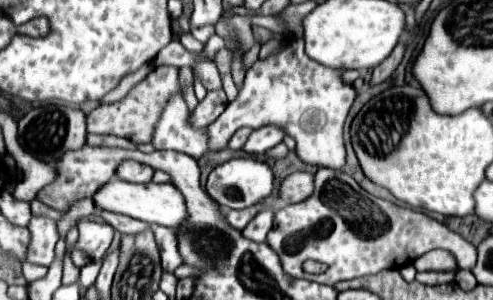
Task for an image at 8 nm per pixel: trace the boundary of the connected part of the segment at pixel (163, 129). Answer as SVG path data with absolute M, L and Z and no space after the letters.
M180 68L180 90L166 102L152 136L152 146L156 150L184 152L192 158L202 158L208 148L208 130L194 128L188 124L188 106L184 100L184 86L194 84L194 74L190 68Z

